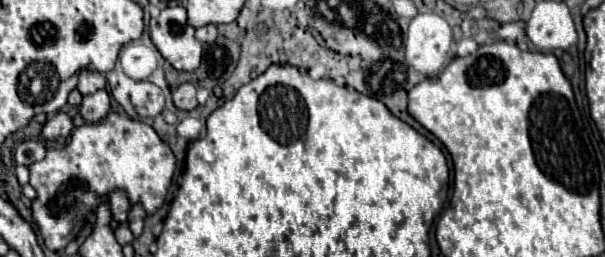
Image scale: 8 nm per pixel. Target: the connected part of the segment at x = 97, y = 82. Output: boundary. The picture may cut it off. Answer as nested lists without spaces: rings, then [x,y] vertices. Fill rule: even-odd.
[[[81,70],[79,72],[79,84],[77,84],[77,90],[87,96],[87,94],[93,94],[101,88],[105,88],[107,80],[101,72],[93,72],[93,70]]]

